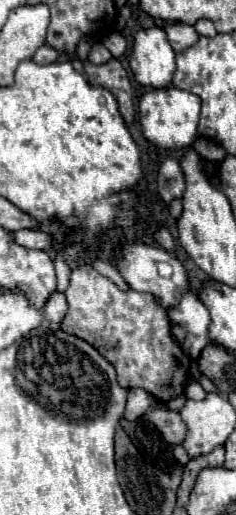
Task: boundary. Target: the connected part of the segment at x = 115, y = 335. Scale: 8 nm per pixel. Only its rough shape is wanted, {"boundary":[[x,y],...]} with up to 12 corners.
{"boundary":[[71,271],[61,329],[123,389],[185,395],[191,359],[155,295]]}

